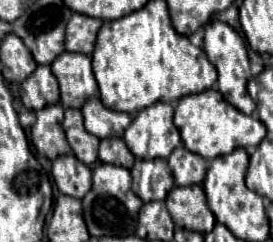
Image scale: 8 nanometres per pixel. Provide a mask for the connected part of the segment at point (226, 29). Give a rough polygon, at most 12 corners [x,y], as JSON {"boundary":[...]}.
{"boundary":[[210,21],[204,53],[218,71],[218,91],[242,113],[256,103],[244,39]]}

